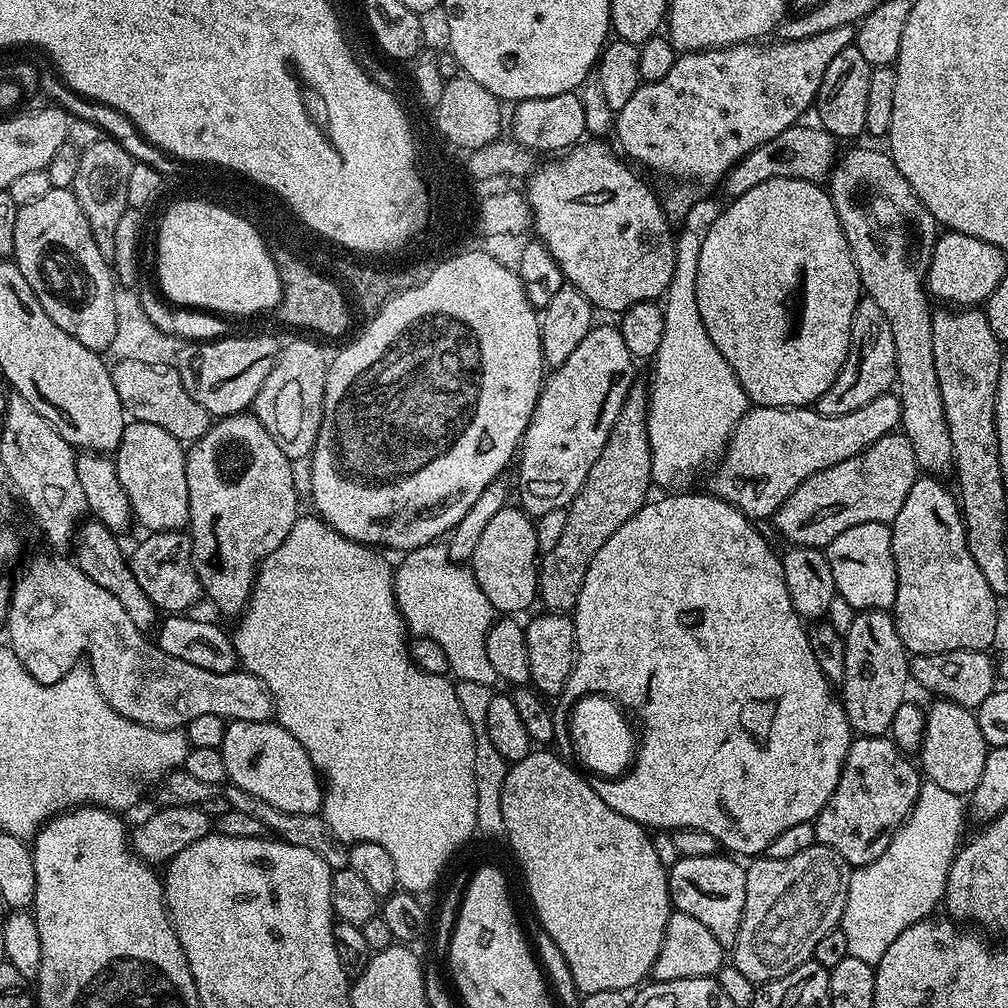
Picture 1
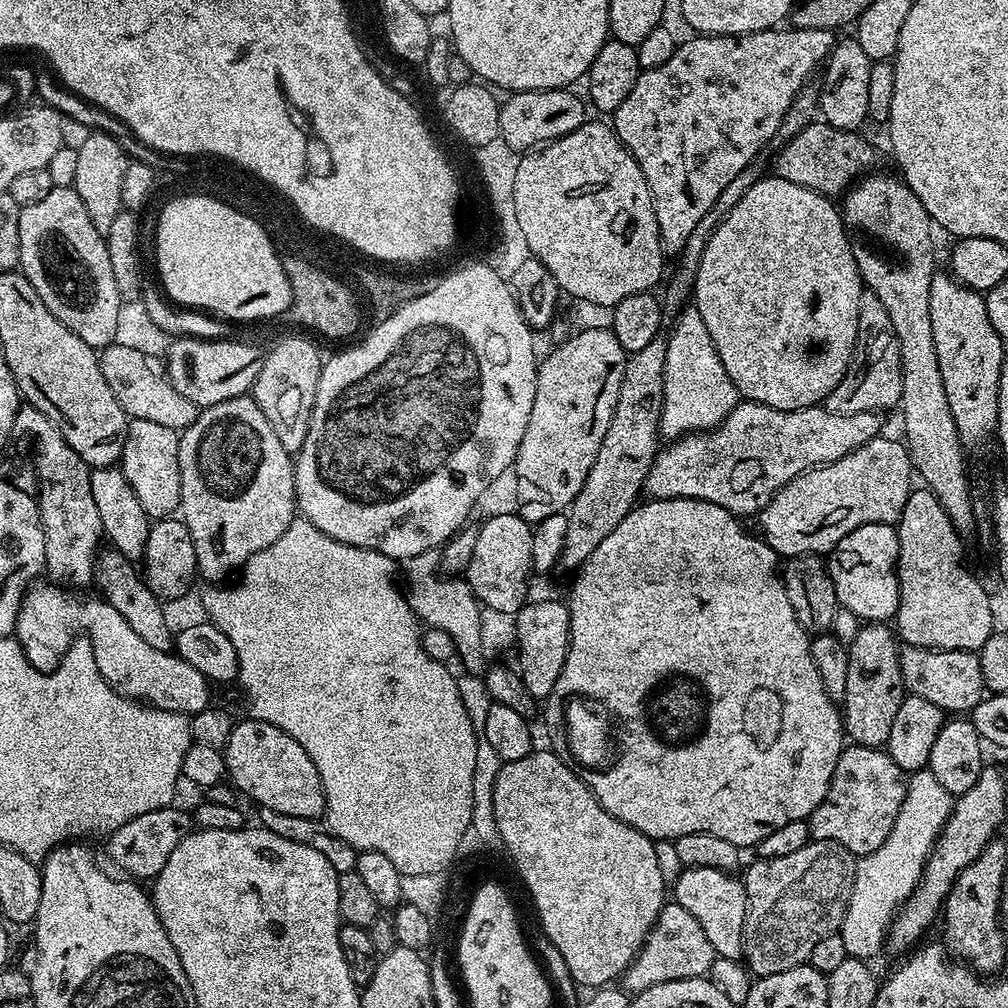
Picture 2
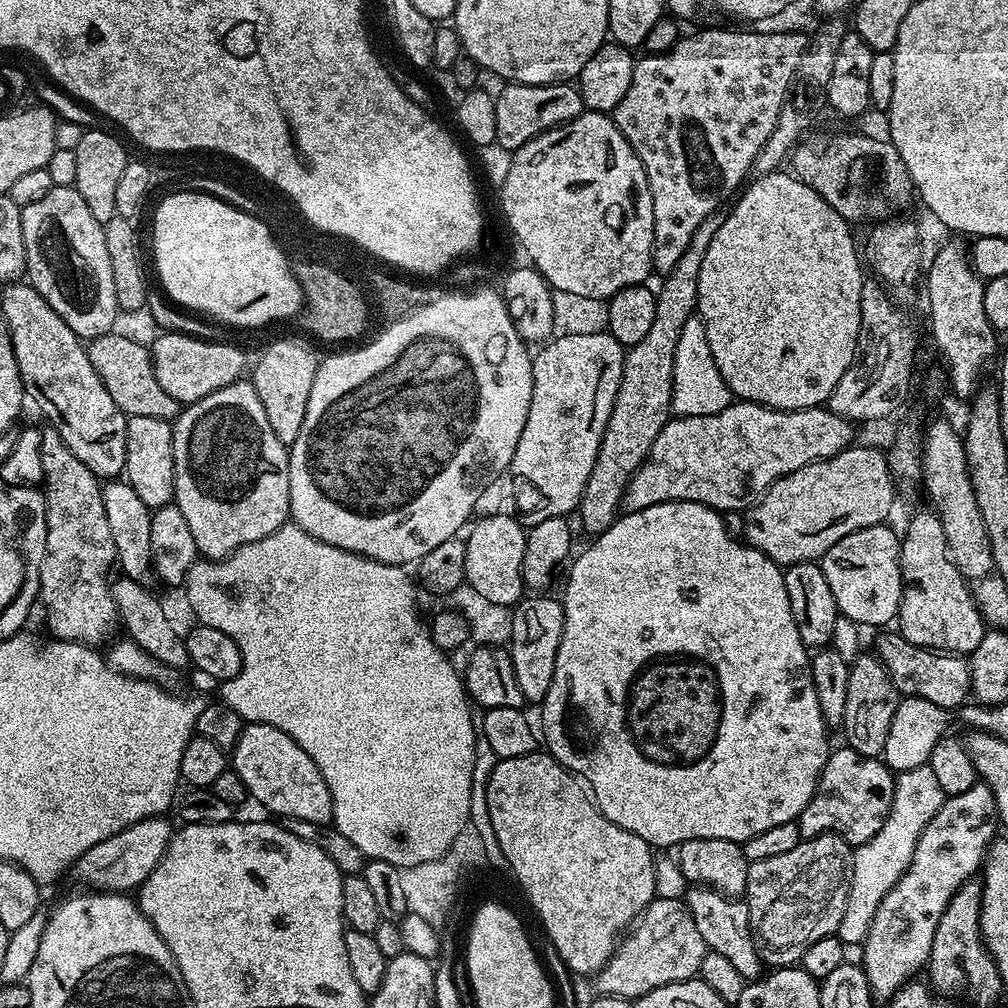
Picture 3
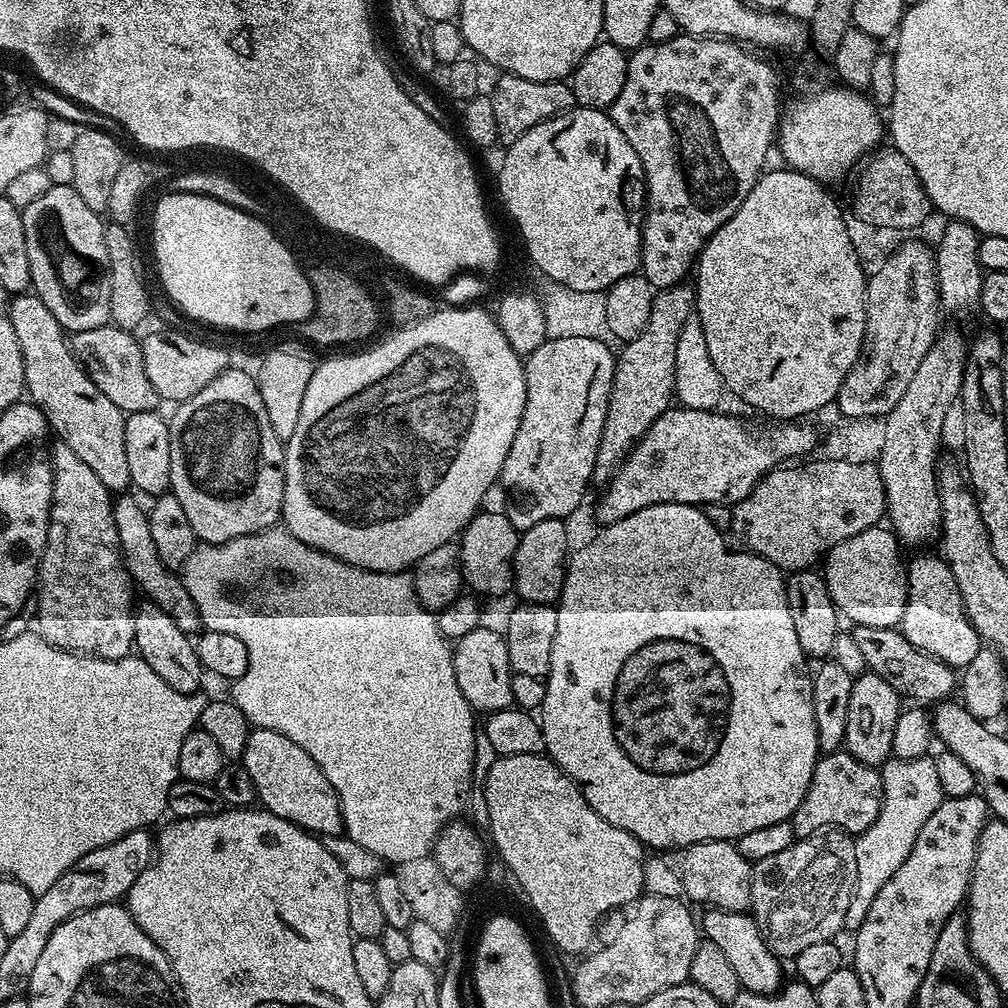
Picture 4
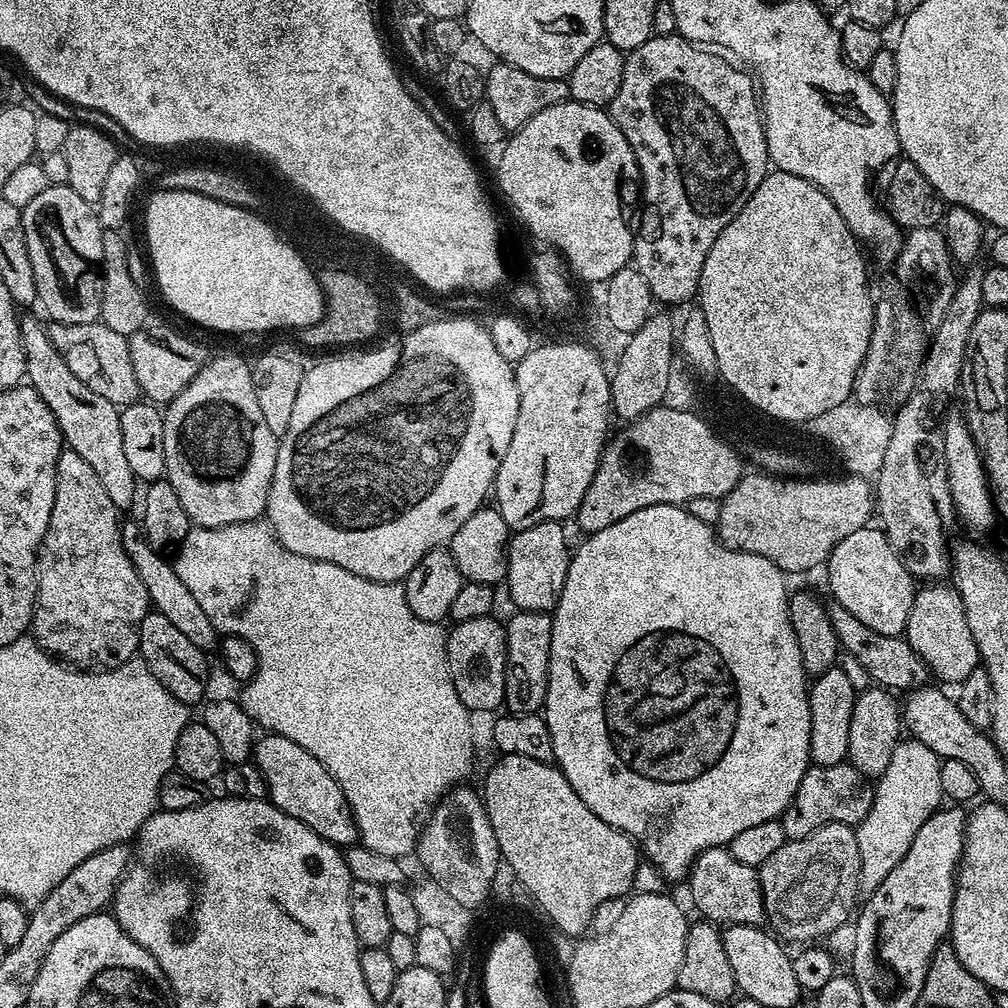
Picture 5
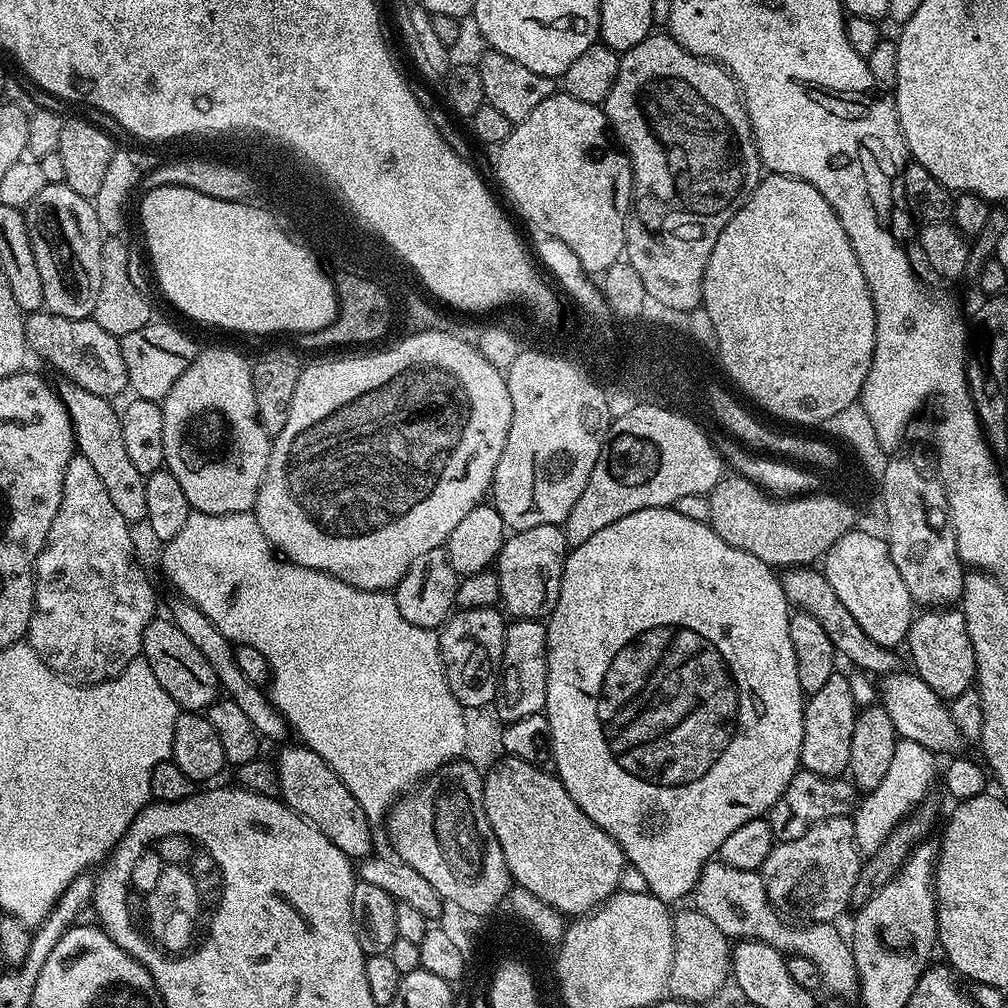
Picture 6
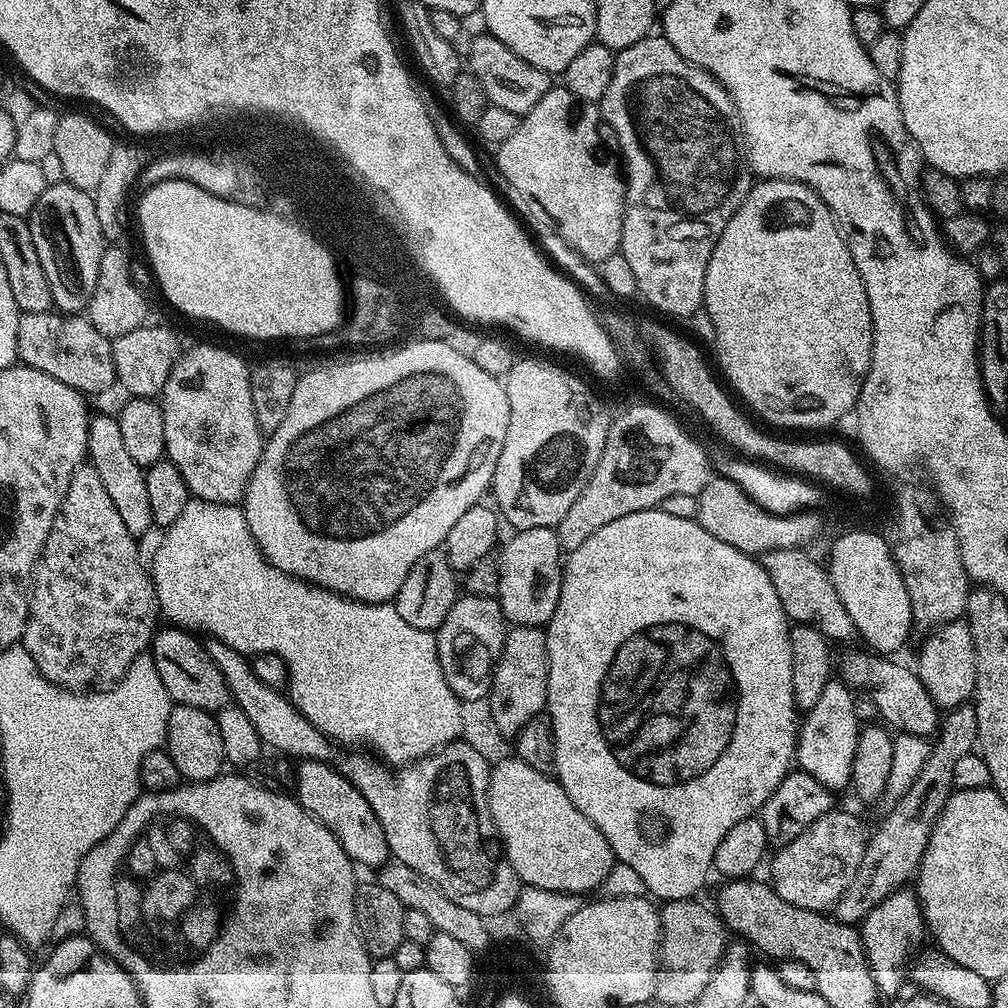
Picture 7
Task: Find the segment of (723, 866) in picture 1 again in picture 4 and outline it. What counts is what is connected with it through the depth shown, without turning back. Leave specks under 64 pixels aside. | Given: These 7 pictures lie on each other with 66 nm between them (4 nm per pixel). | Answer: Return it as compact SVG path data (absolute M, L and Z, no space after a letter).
M708 908L705 913L704 920L702 916L703 939L709 944L718 946L718 950L722 950L722 954L726 954L730 967L734 969L734 974L738 974L741 989L746 992L757 992L763 996L770 996L772 993L780 991L786 980L783 970L780 969L781 957L769 948L768 941L764 939L755 919L748 912L731 912L721 908Z

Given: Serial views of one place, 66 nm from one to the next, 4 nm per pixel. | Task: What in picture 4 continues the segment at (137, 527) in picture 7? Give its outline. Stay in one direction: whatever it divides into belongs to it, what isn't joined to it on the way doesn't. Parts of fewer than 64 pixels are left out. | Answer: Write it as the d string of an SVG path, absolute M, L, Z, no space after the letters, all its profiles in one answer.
M16 294L11 297L8 309L10 310L10 322L14 322L14 330L18 334L18 346L22 350L22 362L24 363L24 386L31 403L35 404L44 413L48 421L49 429L57 432L59 443L70 446L98 478L102 478L102 486L106 486L109 492L120 494L131 485L130 465L126 462L126 438L124 437L125 413L120 411L98 386L86 374L86 370L76 361L76 355L72 352L72 345L66 335L64 327L46 310L46 306L35 294Z

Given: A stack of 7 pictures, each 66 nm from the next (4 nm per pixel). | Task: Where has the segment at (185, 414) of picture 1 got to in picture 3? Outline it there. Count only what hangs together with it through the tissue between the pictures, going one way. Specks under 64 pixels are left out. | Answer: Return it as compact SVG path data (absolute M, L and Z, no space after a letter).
M111 331L87 341L88 357L98 370L106 390L110 390L110 398L124 411L125 416L141 416L142 418L162 418L171 421L177 415L178 405L162 385L158 382L158 374L154 374L151 351L145 345L132 342Z

